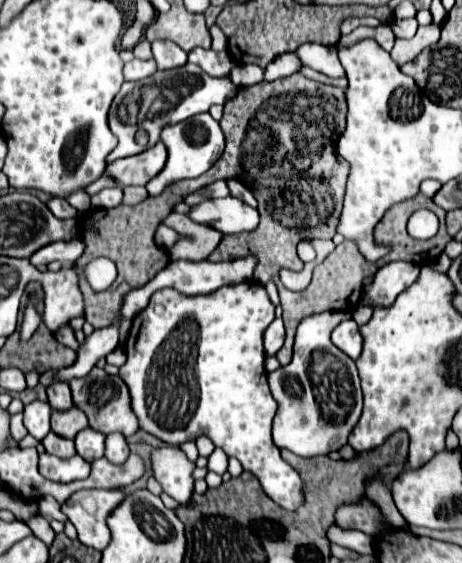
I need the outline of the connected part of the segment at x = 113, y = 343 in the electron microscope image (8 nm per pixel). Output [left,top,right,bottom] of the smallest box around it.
[54,323,120,383]

